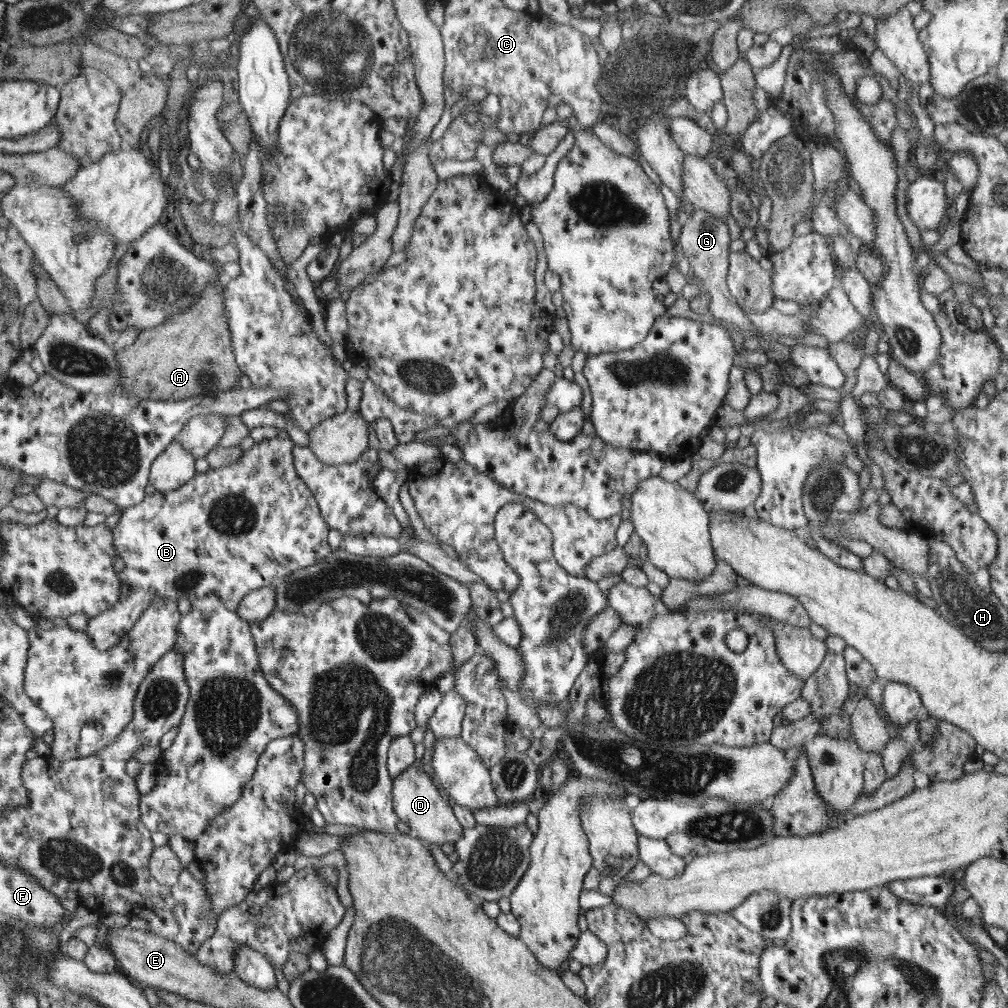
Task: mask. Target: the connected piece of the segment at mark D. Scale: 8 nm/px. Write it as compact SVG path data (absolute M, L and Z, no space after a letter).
M420 762L396 776L395 790L392 793L395 794L396 814L411 828L413 835L426 844L438 844L441 847L446 842L454 843L463 837L464 828L456 818L451 801L444 800L440 795L432 778L420 767Z

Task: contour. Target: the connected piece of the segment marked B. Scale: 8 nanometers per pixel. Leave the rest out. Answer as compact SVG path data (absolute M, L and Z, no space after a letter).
M279 436L255 442L254 446L243 451L240 454L240 458L233 464L220 466L220 468L216 469L210 468L204 473L196 473L186 484L176 490L165 493L156 491L152 495L147 495L146 500L140 502L140 504L122 509L117 523L111 528L117 557L115 558L115 571L122 581L128 584L132 593L124 600L124 603L115 605L108 612L100 614L98 617L89 618L84 632L90 638L92 646L96 646L98 650L106 650L119 644L124 637L128 636L135 623L139 621L139 617L144 613L148 603L156 598L169 598L169 600L177 602L181 598L188 598L193 601L216 596L224 603L224 606L236 611L244 598L252 591L257 591L264 586L270 586L277 578L289 576L291 573L300 571L308 566L315 566L325 556L328 557L332 552L332 546L328 546L328 542L326 542L330 527L323 518L319 506L316 506L316 500L314 500L312 492L307 487L307 483L300 478L299 472L296 470L295 455L292 454L292 449L295 448L295 445L290 438L283 439Z

